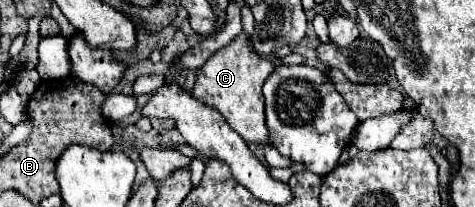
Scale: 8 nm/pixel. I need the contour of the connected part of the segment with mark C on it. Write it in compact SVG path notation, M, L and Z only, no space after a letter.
M240 32L228 46L216 50L206 64L196 72L196 84L192 88L192 96L214 108L224 116L224 120L230 124L234 132L238 132L246 142L268 142L268 126L264 116L264 100L262 100L262 86L266 78L272 74L274 64L266 58L258 56L246 34Z

